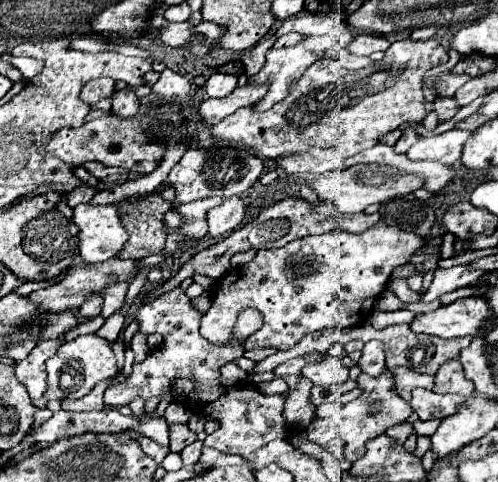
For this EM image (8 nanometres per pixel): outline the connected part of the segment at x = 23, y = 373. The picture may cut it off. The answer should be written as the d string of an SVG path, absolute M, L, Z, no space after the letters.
M41 340L30 351L30 355L16 363L16 377L26 385L32 399L40 399L46 393L46 367L44 361L58 351L59 340Z

